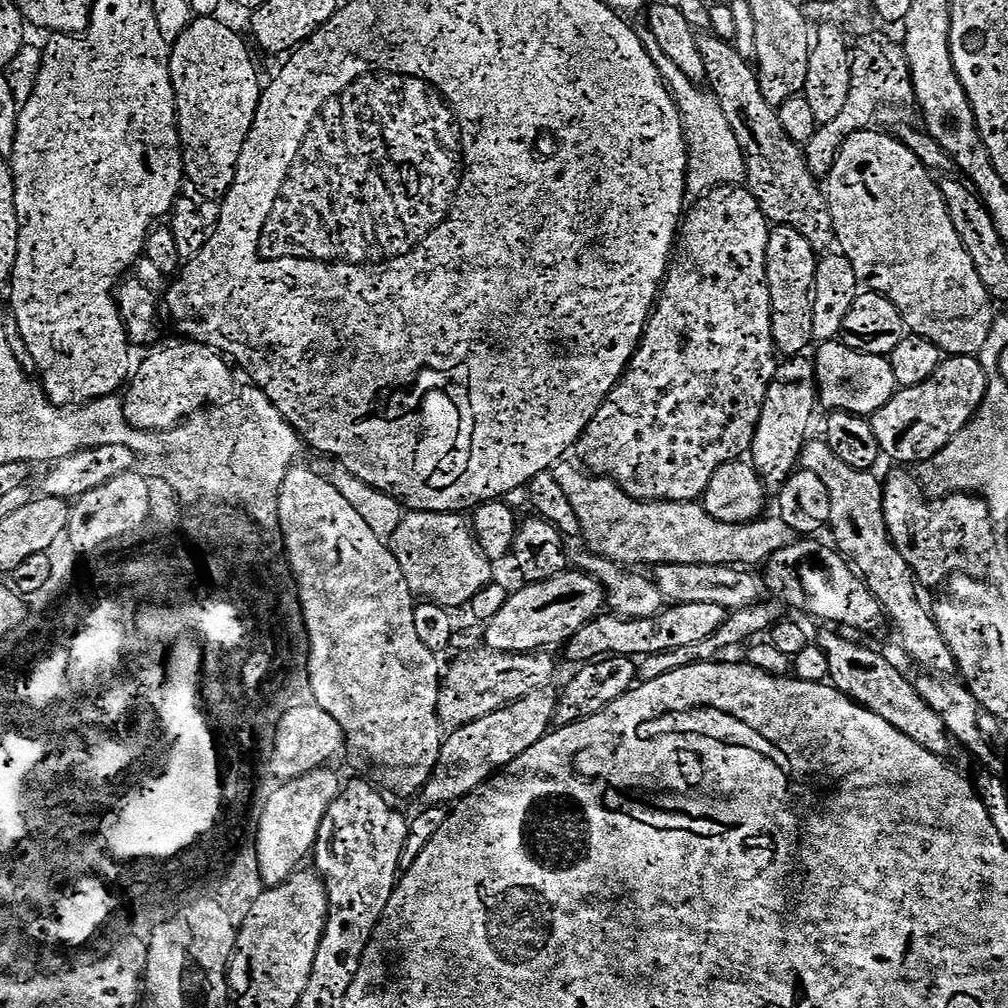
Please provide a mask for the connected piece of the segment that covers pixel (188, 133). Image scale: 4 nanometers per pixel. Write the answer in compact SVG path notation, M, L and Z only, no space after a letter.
M196 18L171 45L172 85L176 91L184 175L187 183L193 184L208 200L219 201L230 190L238 170L238 158L242 158L242 146L246 146L246 138L260 105L262 83L256 73L256 64L252 61L253 49L245 40L230 25L223 24L220 18Z

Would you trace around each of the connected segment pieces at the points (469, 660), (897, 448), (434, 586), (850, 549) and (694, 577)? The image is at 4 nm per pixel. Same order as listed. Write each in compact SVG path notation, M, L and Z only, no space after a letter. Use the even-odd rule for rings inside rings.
M481 647L457 653L454 664L441 677L439 712L441 721L452 728L477 721L498 709L521 700L536 689L549 687L554 676L554 662L549 653L491 651Z
M948 356L926 382L913 388L902 388L892 395L890 402L882 410L870 417L874 434L878 434L878 442L882 445L885 457L897 460L897 465L923 465L924 461L932 460L944 449L976 417L976 411L982 406L986 394L990 390L990 381L986 370L975 356Z
M409 511L390 539L392 553L410 591L449 610L471 605L475 595L494 580L493 561L484 557L469 521L467 524L464 519L451 512Z
M819 438L809 439L805 444L800 455L799 467L810 474L818 474L822 482L826 482L826 490L830 490L830 518L828 519L828 528L836 541L835 547L854 565L857 573L862 577L868 589L878 598L881 608L887 619L892 620L894 627L900 631L900 640L904 643L904 652L916 664L921 664L923 671L928 674L952 674L957 671L956 659L950 650L950 646L944 640L940 633L940 628L936 625L935 615L931 611L924 609L924 604L920 601L921 589L918 587L918 581L912 567L898 554L894 542L888 533L886 518L884 517L884 486L881 477L876 477L875 471L863 472L854 470L854 466L846 466L834 450L830 450L827 439Z
M657 564L654 581L664 595L665 601L672 604L707 602L729 610L753 607L765 595L766 589L759 575L751 576L751 571L740 566L727 564Z

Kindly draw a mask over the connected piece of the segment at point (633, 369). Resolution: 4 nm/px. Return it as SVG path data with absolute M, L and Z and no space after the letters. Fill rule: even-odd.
M744 186L715 187L700 196L695 203L693 208L691 205L687 209L680 225L674 259L668 275L664 277L658 303L646 329L646 339L638 354L632 357L628 371L617 382L615 390L608 395L598 414L580 435L580 442L574 449L575 455L580 455L579 463L589 473L615 480L624 489L626 495L645 502L649 500L699 501L703 497L706 486L710 486L710 478L714 478L714 470L718 470L718 466L726 466L726 462L747 457L751 453L754 434L758 430L758 418L762 418L762 402L766 402L766 390L770 390L770 382L776 377L778 353L772 337L770 286L766 278L766 246L770 221L762 214L762 206L758 206L754 194Z

